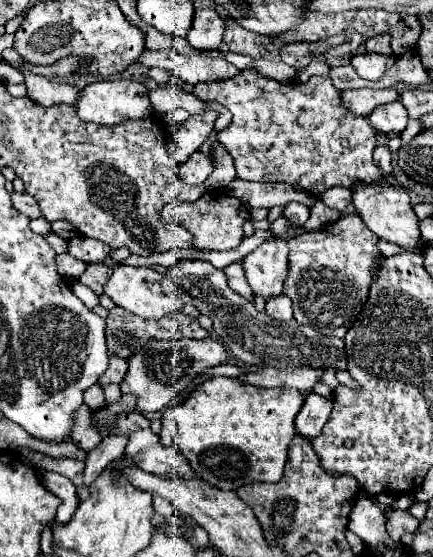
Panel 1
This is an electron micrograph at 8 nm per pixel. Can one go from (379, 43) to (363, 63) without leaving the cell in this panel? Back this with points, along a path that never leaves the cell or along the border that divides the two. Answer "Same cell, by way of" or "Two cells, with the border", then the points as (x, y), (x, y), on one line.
Two cells, with the border (363, 50), (368, 51), (369, 53), (383, 55), (390, 55), (393, 53)

